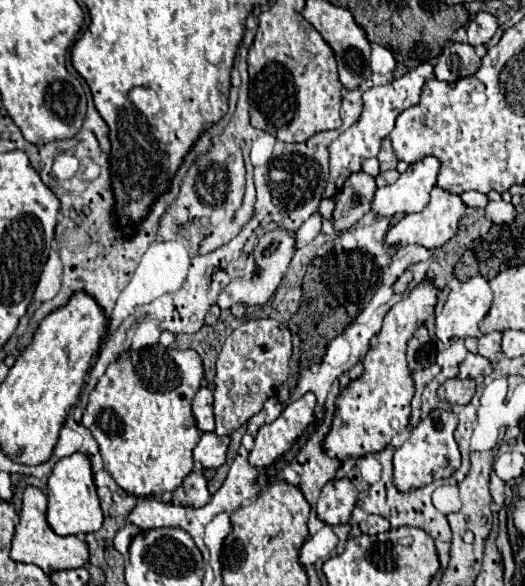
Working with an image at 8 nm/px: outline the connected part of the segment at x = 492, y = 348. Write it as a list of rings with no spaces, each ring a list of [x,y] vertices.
[[[493,331],[479,339],[479,355],[489,359],[491,363],[497,361],[497,353],[501,351],[501,333]]]

